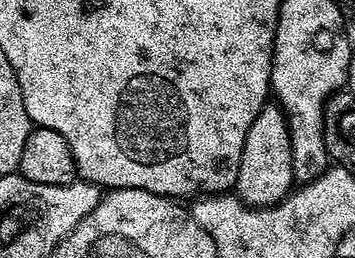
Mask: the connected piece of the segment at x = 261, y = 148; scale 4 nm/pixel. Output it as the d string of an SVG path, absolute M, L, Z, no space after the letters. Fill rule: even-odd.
M267 104L261 109L259 116L255 116L251 128L247 128L247 140L243 140L243 156L239 160L235 193L245 205L264 208L283 201L294 186L291 136L285 112L276 104Z

